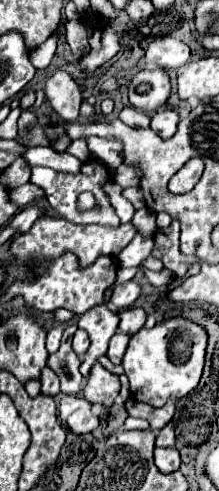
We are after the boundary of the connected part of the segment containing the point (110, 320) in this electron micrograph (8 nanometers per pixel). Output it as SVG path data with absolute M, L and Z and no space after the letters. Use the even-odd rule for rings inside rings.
M106 303L104 305L98 305L82 315L78 315L78 321L76 325L80 329L84 329L88 335L90 335L90 349L84 353L82 357L82 365L80 365L80 373L82 377L86 379L92 365L96 363L98 357L106 355L106 349L108 349L108 341L110 337L116 333L118 329L118 315L112 313Z

